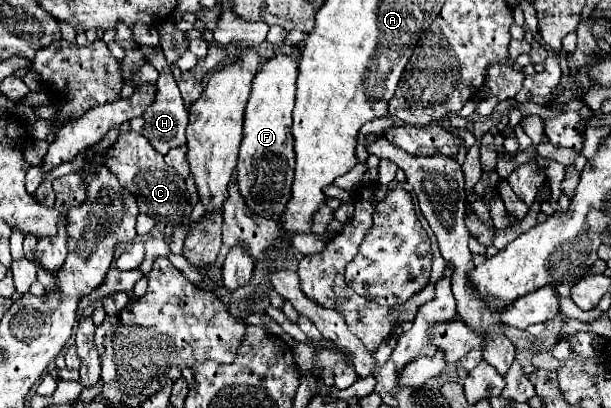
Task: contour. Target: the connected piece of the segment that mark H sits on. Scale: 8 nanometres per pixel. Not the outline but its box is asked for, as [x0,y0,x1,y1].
[142,50,188,154]

